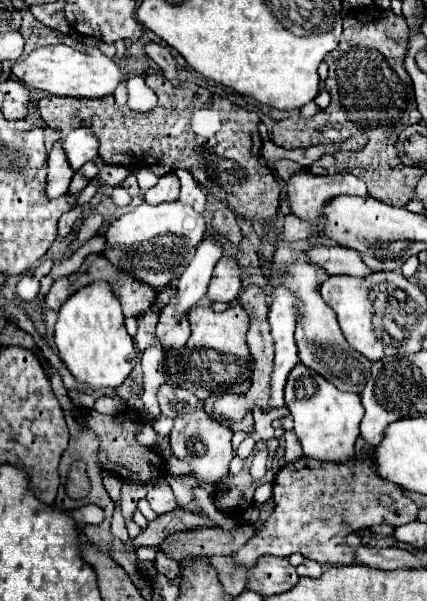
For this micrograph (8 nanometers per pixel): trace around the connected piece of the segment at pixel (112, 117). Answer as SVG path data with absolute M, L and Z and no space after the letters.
M146 75L146 85L158 95L158 105L152 111L138 113L132 111L130 107L118 107L114 103L114 97L102 97L102 99L82 99L82 97L56 97L56 95L46 95L38 101L38 113L42 121L58 131L58 133L68 133L76 125L84 125L92 129L92 133L100 141L98 157L106 165L122 165L130 171L142 169L142 167L152 167L152 165L164 165L164 167L186 167L192 177L206 187L218 201L224 205L232 207L234 213L240 219L246 219L250 223L268 223L278 217L278 201L280 201L280 185L274 177L274 173L260 165L260 151L262 151L262 139L258 133L258 115L254 111L244 111L238 105L230 107L226 113L226 107L222 109L222 103L216 105L212 95L194 85L194 83L180 83L178 87L172 85L164 75Z

